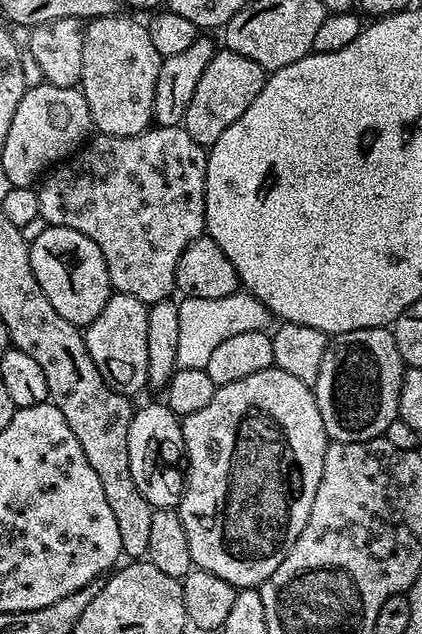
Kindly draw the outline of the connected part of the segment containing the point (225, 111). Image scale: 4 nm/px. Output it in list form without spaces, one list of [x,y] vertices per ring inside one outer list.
[[[227,48],[217,49],[215,56],[206,64],[206,72],[202,72],[202,80],[198,80],[198,88],[194,88],[194,97],[184,113],[184,131],[194,139],[198,145],[210,148],[254,104],[254,96],[262,92],[266,71],[254,64],[246,56]]]

